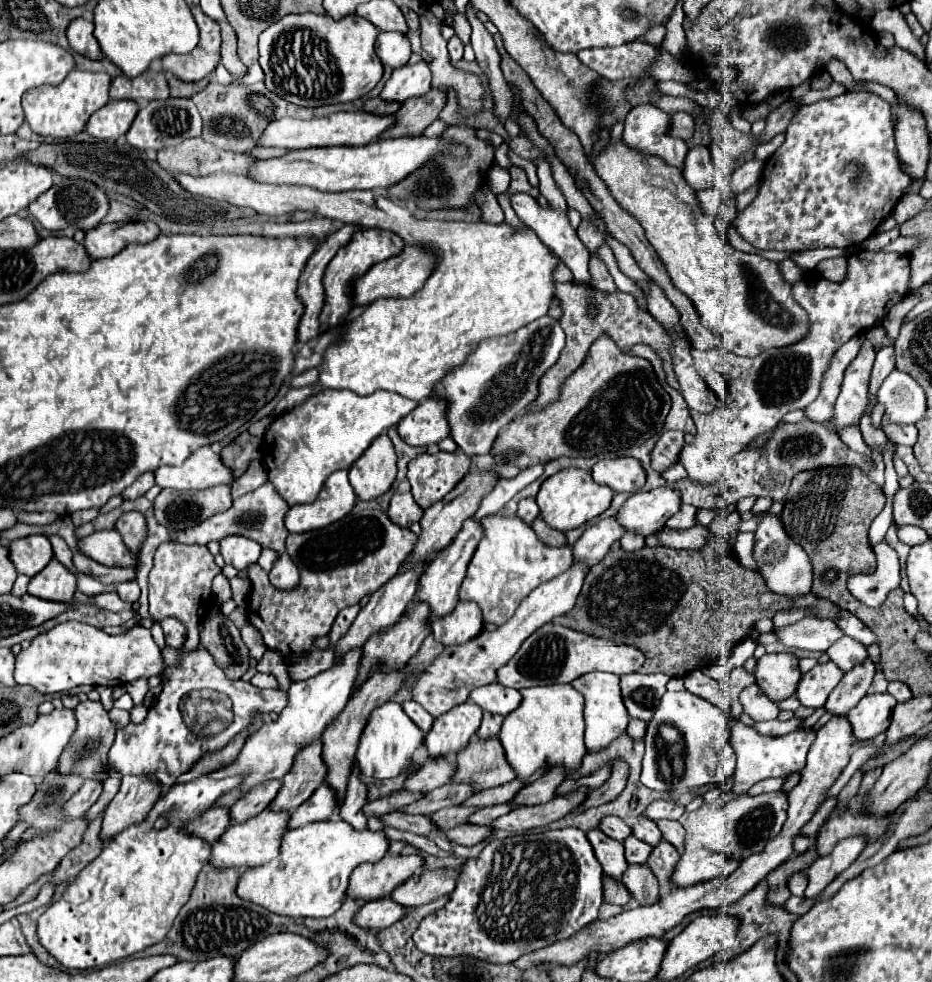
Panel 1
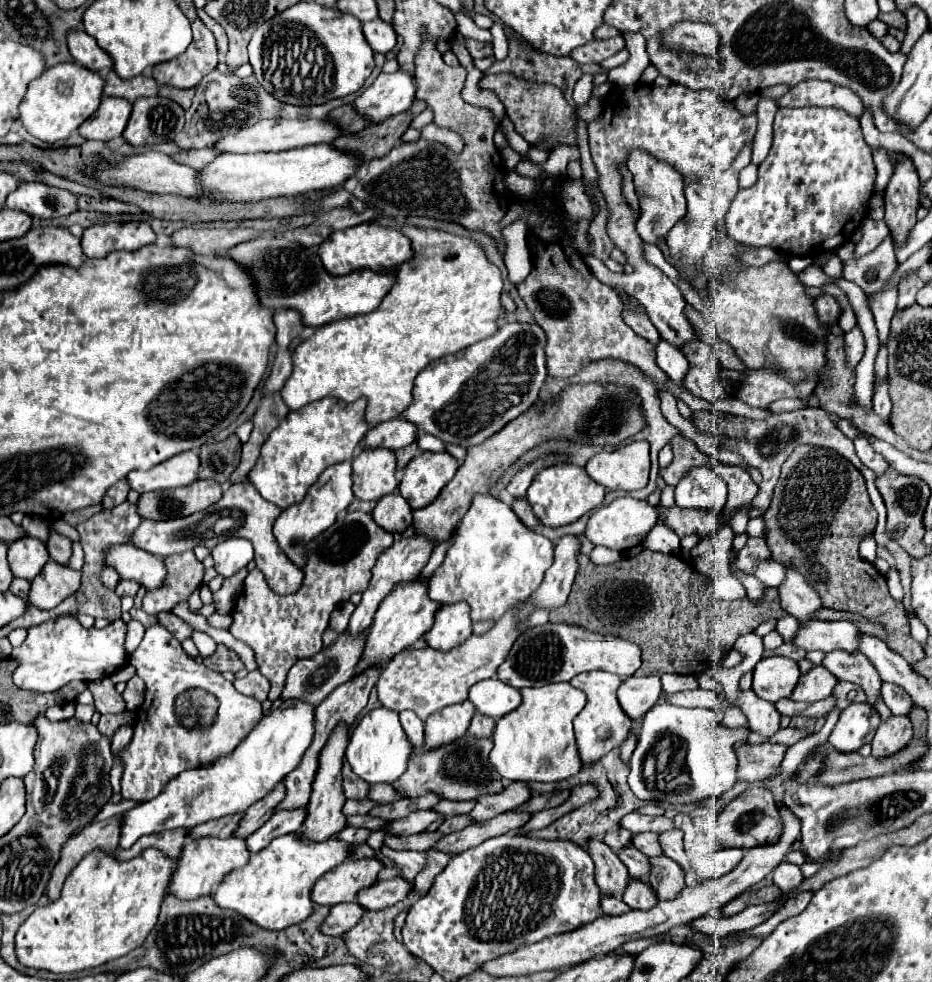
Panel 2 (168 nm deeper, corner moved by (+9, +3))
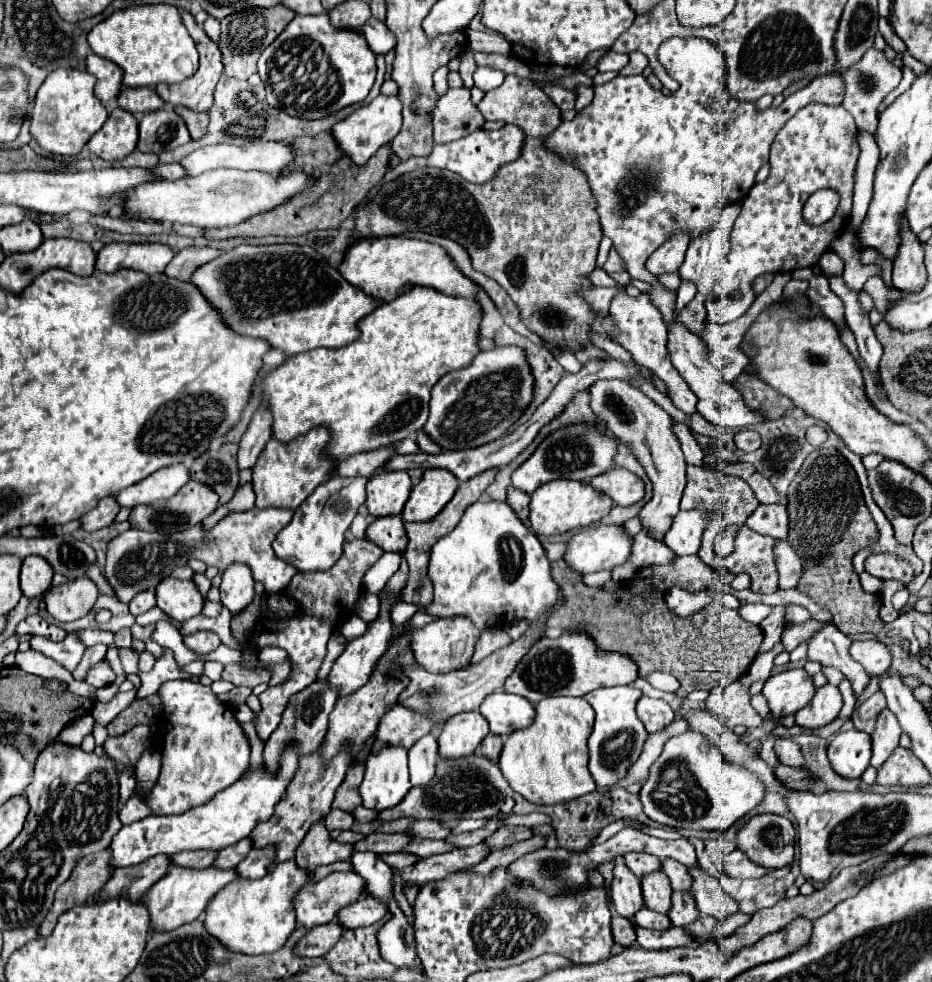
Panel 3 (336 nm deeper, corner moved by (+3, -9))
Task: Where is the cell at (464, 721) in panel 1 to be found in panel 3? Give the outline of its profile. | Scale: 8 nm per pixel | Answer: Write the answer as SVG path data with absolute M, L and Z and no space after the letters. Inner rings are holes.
M477 712L455 714L443 722L441 734L437 736L441 758L459 758L475 752L479 742L489 734L487 720Z

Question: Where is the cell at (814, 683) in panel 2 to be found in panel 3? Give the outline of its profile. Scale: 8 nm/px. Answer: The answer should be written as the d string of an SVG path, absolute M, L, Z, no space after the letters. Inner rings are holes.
M825 684L821 688L817 688L815 696L811 698L811 702L807 704L807 708L801 708L795 714L795 720L799 726L803 728L817 728L823 724L829 724L837 718L839 710L841 710L841 692L837 686Z

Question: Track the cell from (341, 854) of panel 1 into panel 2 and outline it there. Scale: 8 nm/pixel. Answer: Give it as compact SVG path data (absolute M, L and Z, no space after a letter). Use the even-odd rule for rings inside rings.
M285 834L275 838L261 852L253 854L245 868L225 876L215 890L213 900L219 908L235 910L241 916L247 916L259 928L283 930L303 922L313 912L313 902L309 898L311 886L325 872L349 860L349 856L351 850L337 838L329 838L325 842L301 842L297 834Z

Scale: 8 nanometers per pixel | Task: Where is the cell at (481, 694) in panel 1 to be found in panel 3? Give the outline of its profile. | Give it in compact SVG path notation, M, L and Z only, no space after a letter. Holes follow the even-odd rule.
M507 692L489 694L481 702L479 712L489 722L491 732L499 736L509 736L511 732L529 726L535 718L535 710L529 700Z

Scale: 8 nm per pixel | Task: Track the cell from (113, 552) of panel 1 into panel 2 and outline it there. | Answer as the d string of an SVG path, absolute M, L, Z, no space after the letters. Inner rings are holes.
M131 544L113 546L107 552L107 566L113 566L121 578L135 580L147 590L159 588L165 582L165 562L161 556L139 550Z

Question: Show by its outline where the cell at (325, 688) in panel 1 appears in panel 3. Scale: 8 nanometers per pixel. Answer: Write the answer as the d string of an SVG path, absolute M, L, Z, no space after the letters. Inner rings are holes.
M285 748L275 772L269 772L265 766L247 770L235 784L217 792L207 804L191 808L183 814L171 814L171 816L153 816L151 814L139 822L123 826L119 830L119 834L113 836L113 842L111 842L111 850L113 850L111 864L113 866L133 866L133 864L141 864L143 860L147 860L155 854L173 856L181 850L199 850L199 848L223 850L235 842L239 842L241 838L249 836L257 824L261 824L273 816L273 810L275 810L277 802L285 796L287 786L291 784L291 780L297 774L297 768L299 768L297 748Z

